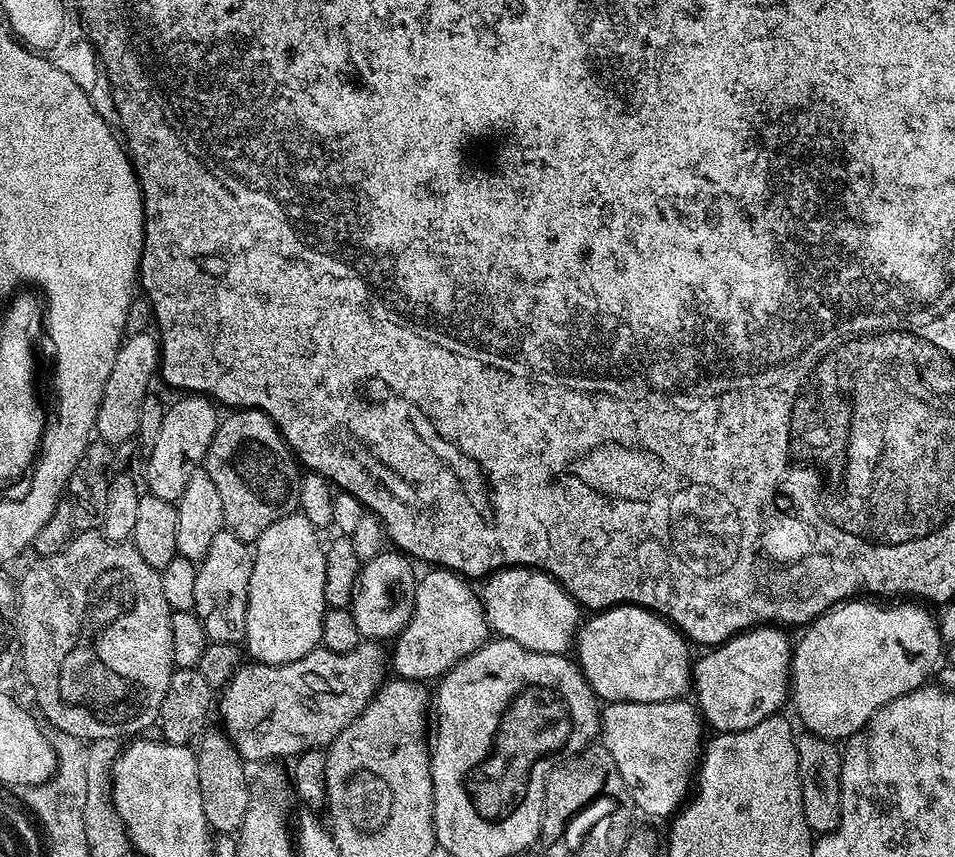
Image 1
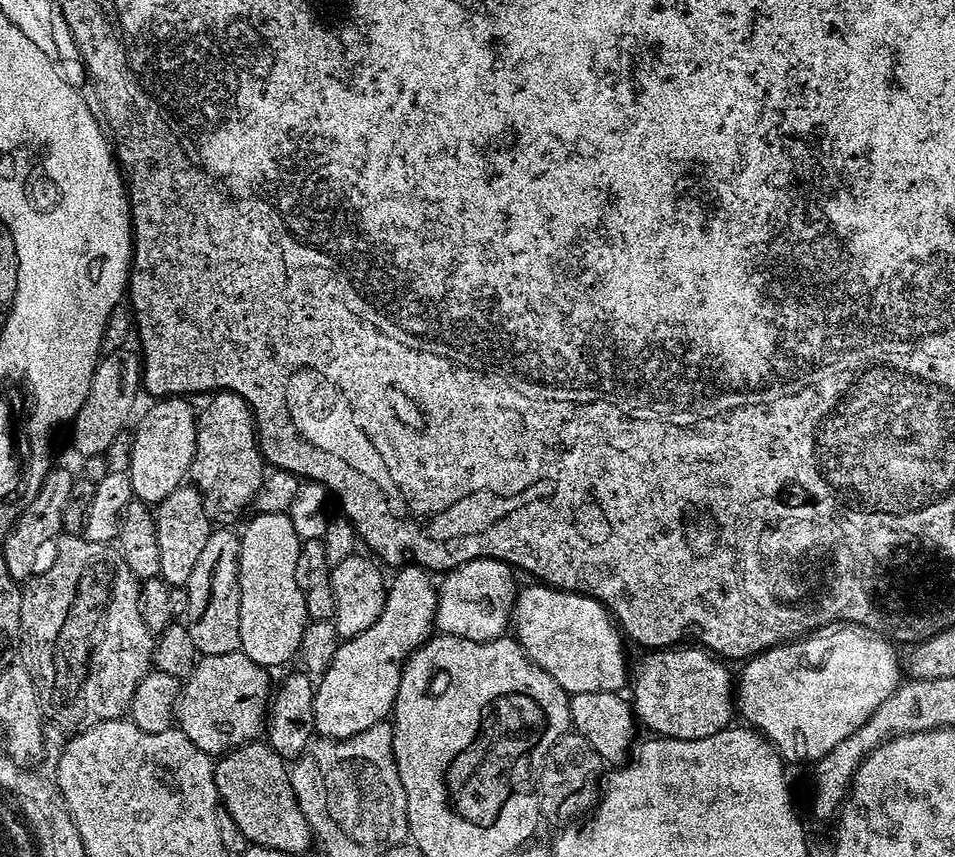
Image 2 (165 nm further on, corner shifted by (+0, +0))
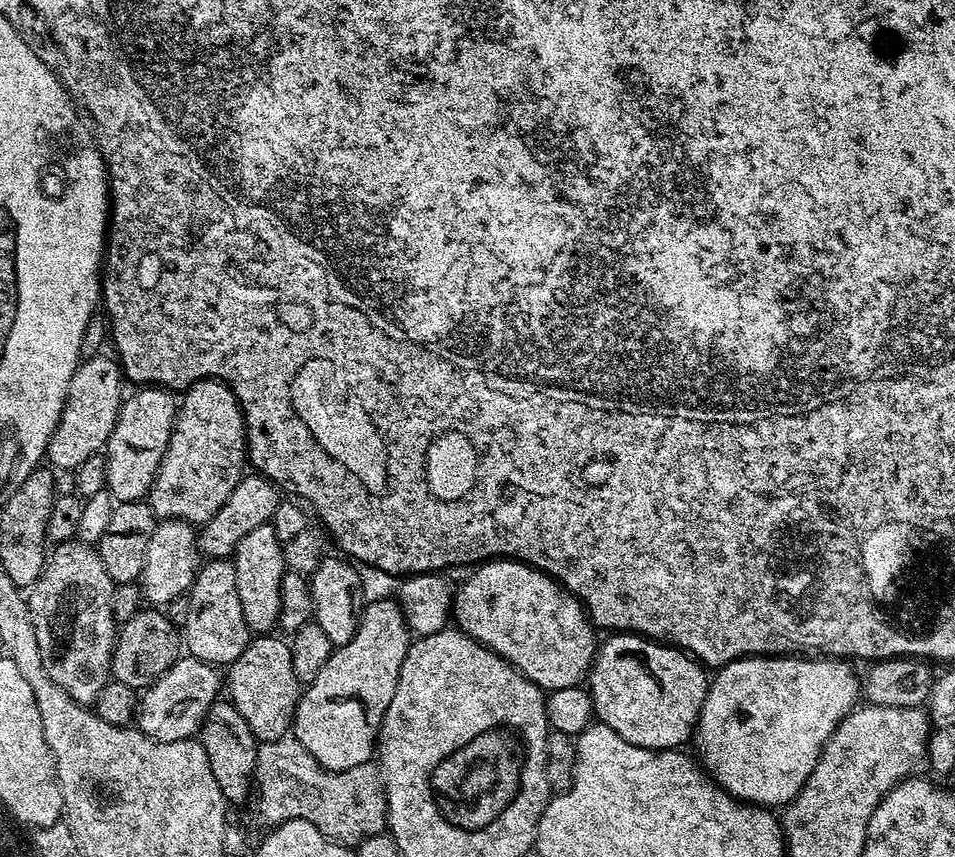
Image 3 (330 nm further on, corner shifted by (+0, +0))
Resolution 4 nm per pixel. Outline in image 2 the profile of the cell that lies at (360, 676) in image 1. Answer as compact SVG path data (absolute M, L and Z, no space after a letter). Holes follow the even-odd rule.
M231 652L230 654L214 654L213 656L200 656L196 662L196 668L188 678L183 681L182 691L178 703L178 723L179 731L186 734L186 738L190 738L190 742L194 742L194 746L198 746L198 750L208 753L209 756L216 758L226 752L231 752L233 748L241 748L243 744L251 744L261 739L262 733L266 728L266 717L270 707L270 690L268 692L268 676L269 669L263 668L262 665L256 664L245 652Z

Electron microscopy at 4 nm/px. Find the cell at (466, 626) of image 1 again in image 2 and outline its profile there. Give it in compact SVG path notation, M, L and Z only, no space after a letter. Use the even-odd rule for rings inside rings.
M404 566L397 572L388 584L388 597L378 622L354 639L344 640L334 662L315 685L312 705L316 732L321 737L349 740L362 730L370 730L370 726L385 723L396 707L402 665L433 635L437 585L428 581L429 573L419 566Z

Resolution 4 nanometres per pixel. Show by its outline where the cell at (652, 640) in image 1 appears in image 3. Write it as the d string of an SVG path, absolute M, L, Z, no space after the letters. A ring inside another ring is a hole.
M493 558L481 563L473 572L476 573L461 588L459 585L455 589L452 598L450 616L455 627L498 654L507 664L513 664L539 688L553 692L577 687L587 677L598 647L598 632L588 619L584 605L571 592L565 592L547 572L539 572L518 560Z

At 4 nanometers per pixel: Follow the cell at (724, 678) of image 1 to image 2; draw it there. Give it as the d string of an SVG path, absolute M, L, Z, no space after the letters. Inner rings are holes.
M673 646L663 650L652 650L647 653L648 656L640 664L640 669L635 669L634 683L631 685L632 696L631 703L634 705L634 715L641 725L644 724L649 728L649 733L656 736L669 736L670 738L678 738L679 740L693 740L694 738L710 738L710 734L718 734L723 728L729 727L733 723L732 712L734 716L734 676L728 673L729 665L723 659L717 658L713 653L705 650L700 646Z

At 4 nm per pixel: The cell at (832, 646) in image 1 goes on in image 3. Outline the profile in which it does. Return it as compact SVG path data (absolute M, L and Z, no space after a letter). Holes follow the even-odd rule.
M785 654L783 656L745 656L742 660L732 660L730 663L723 665L719 669L717 676L711 677L708 685L708 693L704 699L704 704L700 708L700 717L696 723L694 733L694 745L700 751L698 755L699 763L705 772L724 789L735 798L745 804L754 804L761 808L769 810L779 809L781 806L787 806L793 798L795 798L802 790L802 786L806 782L806 778L810 778L810 774L816 765L816 759L820 757L820 750L824 743L832 737L833 730L838 727L844 717L857 707L858 701L862 696L862 680L856 672L851 668L849 661L844 658L809 658L804 654Z

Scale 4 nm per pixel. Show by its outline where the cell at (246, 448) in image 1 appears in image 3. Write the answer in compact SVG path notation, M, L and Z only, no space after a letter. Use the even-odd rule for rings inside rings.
M200 380L191 388L183 393L182 399L178 404L176 413L176 423L172 425L172 437L168 443L168 449L164 455L164 460L160 464L160 469L156 472L156 477L152 483L152 488L148 491L146 503L152 512L160 520L185 520L187 524L193 526L203 526L207 520L214 518L214 514L218 514L218 510L222 506L222 502L226 502L226 498L230 498L230 490L234 490L234 486L238 486L241 476L246 472L246 433L244 430L244 413L240 410L240 404L236 400L236 395L232 393L231 388L222 380Z

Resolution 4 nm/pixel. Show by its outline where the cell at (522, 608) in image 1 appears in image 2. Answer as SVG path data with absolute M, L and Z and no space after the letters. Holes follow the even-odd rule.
M488 556L451 569L438 584L435 627L445 636L461 636L474 642L501 639L514 620L518 597L515 575L512 565Z

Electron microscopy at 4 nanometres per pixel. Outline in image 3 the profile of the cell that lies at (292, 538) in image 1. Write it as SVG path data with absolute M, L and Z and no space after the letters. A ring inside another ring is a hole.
M271 522L250 530L234 553L238 598L242 602L242 614L249 629L256 634L268 634L277 627L280 619L280 587L286 571L282 542Z

